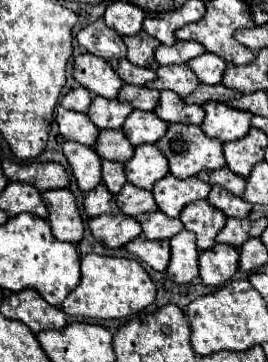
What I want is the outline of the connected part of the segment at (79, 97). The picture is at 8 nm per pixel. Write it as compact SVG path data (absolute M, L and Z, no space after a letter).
M78 86L74 90L70 90L64 98L62 98L62 106L68 108L68 110L76 110L76 112L86 112L86 108L90 108L90 102L92 102L92 94L84 88L84 86Z

